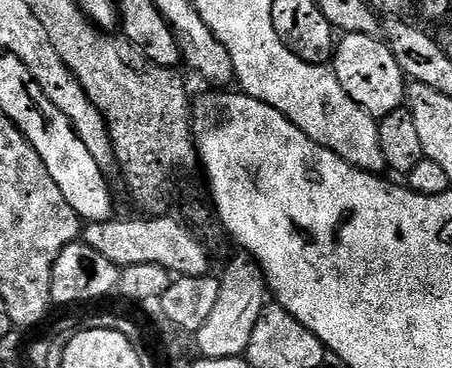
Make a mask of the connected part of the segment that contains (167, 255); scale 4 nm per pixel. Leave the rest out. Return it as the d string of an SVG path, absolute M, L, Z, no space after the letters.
M161 215L142 217L146 219L112 217L108 221L92 221L81 228L80 239L119 269L128 265L160 265L178 277L207 274L211 270L207 244L181 218L169 219Z

